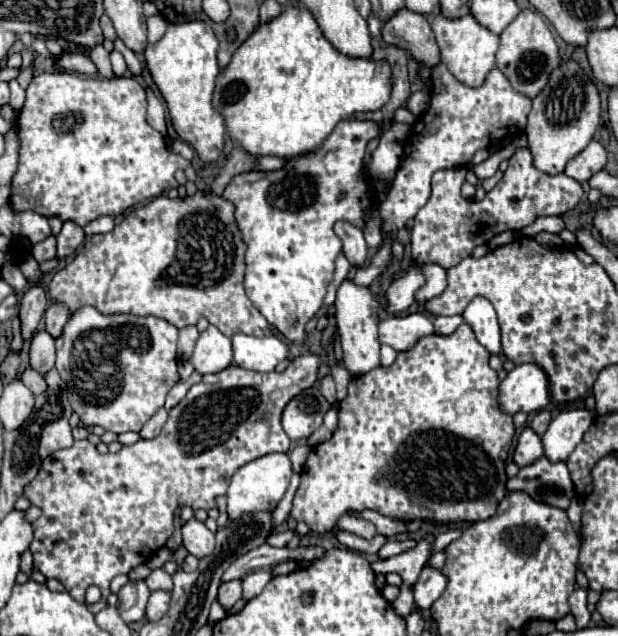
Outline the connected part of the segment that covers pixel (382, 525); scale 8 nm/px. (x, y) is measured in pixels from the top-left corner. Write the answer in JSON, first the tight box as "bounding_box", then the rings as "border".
{"bounding_box":[363,510,407,536],"border":[[[365,510],[363,512],[363,518],[373,522],[377,526],[377,532],[383,534],[383,536],[397,536],[397,534],[403,534],[407,528],[401,520],[393,520],[393,518],[387,518],[387,516],[381,516],[379,512],[373,512],[373,510]]]}

